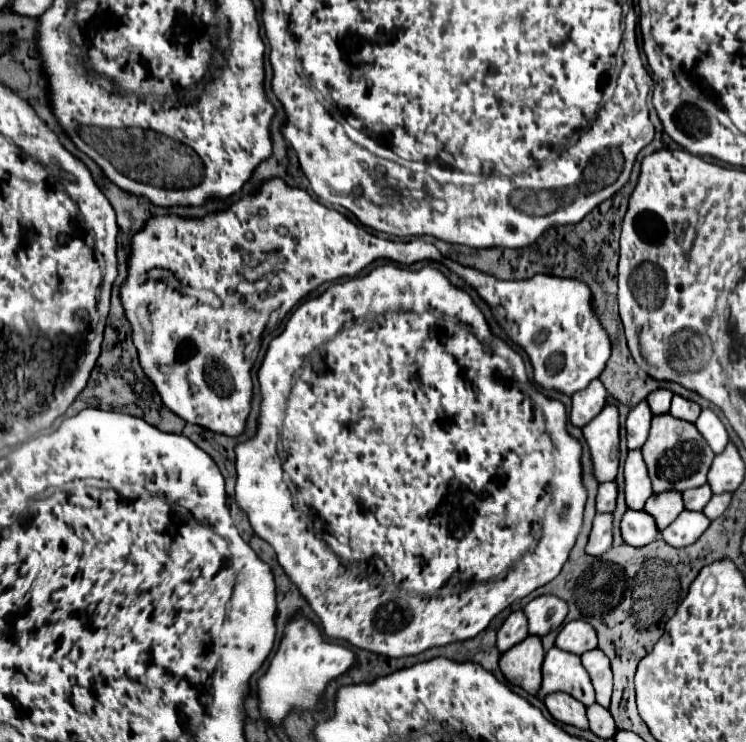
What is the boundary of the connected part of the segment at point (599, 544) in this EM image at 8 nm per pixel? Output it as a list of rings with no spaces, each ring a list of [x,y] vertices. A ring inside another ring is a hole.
[[[613,513],[595,515],[585,551],[589,555],[603,555],[611,547],[611,543],[613,543]]]

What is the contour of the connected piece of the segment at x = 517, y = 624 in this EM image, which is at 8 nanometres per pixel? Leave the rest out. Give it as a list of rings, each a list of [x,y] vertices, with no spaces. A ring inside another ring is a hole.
[[[513,611],[507,621],[501,625],[501,629],[497,631],[497,647],[499,651],[507,651],[513,645],[521,643],[525,637],[529,635],[527,631],[527,619],[523,611]]]

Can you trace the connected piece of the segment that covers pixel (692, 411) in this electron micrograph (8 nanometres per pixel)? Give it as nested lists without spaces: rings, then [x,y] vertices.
[[[675,395],[673,397],[673,403],[671,403],[671,415],[675,415],[677,419],[685,419],[685,421],[695,421],[697,415],[701,413],[701,405],[699,403],[693,403],[681,395]]]

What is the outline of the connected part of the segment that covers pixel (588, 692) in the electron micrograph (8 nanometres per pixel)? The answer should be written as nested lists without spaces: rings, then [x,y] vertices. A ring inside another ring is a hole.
[[[551,647],[547,651],[539,699],[553,691],[565,691],[587,707],[595,703],[595,691],[579,655],[567,655],[567,651],[561,651],[559,647]]]

